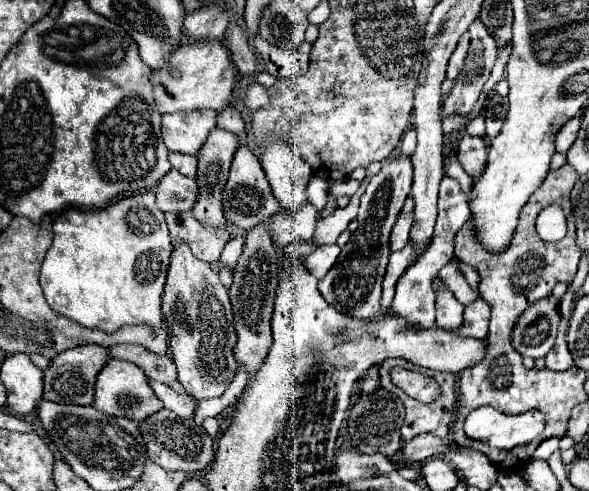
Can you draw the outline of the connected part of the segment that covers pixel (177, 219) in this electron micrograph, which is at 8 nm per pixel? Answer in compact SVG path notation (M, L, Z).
M189 212L165 214L165 220L171 232L171 242L187 242L191 246L191 252L205 262L217 262L223 246L231 240L231 236L223 230L201 226Z

